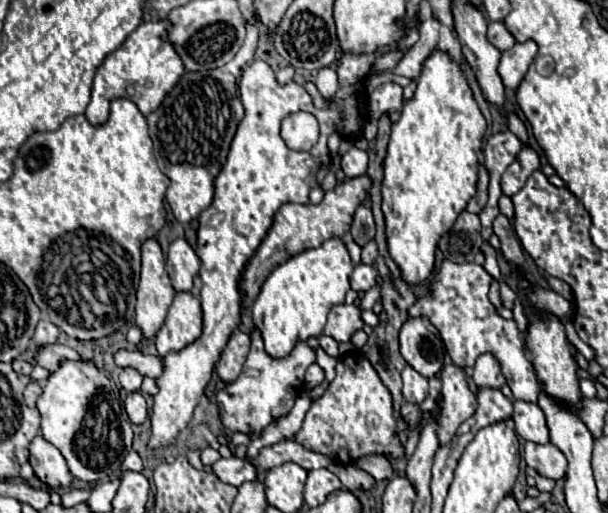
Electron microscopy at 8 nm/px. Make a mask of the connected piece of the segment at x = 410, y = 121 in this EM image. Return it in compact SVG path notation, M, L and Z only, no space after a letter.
M438 48L432 50L432 54L422 64L414 96L404 102L400 120L392 124L388 154L384 160L382 210L386 218L388 252L400 266L402 276L408 284L418 284L430 276L434 268L438 238L454 224L458 214L466 208L468 200L476 194L478 154L482 150L484 132L486 120L476 100L472 98L472 90L462 68L446 52Z

